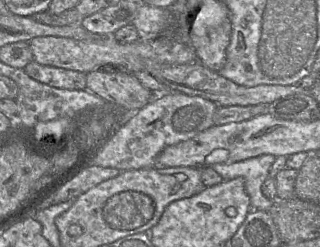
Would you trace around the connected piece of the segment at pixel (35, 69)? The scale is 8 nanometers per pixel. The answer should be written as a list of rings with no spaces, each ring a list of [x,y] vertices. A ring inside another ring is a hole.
[[[33,60],[24,67],[24,71],[34,80],[55,88],[67,90],[86,89],[86,74],[83,72],[45,66]]]

